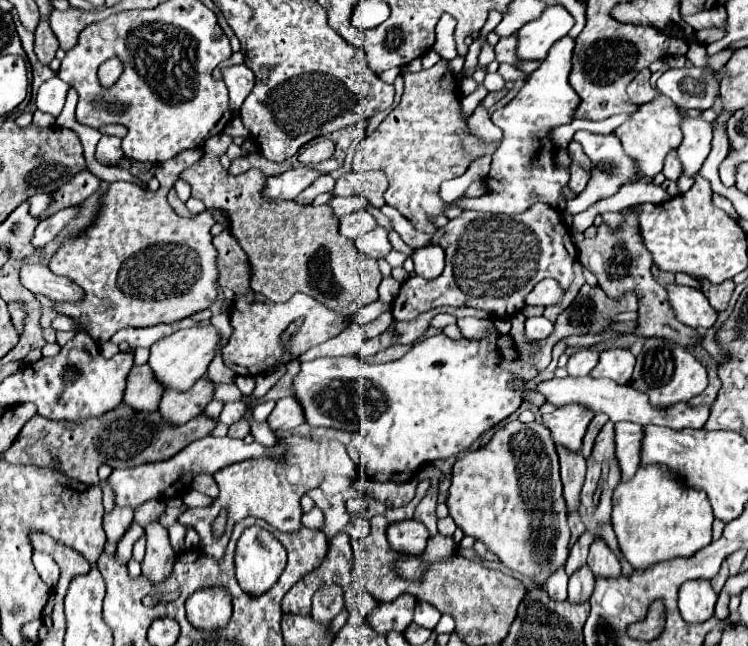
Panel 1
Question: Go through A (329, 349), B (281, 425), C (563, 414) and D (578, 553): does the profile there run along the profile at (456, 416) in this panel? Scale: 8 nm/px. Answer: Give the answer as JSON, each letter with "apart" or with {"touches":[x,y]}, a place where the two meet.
{"A":{"touches":[328,356]},"B":{"touches":[300,406]},"C":"apart","D":"apart"}

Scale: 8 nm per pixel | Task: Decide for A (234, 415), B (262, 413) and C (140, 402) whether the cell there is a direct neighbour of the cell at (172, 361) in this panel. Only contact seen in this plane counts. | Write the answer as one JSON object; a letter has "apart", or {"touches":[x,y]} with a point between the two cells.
{"A":"apart","B":"apart","C":{"touches":[154,376]}}

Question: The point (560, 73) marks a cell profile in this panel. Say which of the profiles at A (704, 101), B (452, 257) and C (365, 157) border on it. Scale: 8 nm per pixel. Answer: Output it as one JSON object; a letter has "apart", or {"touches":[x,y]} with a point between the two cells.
{"A":"apart","B":{"touches":[515,213]},"C":{"touches":[497,148]}}

